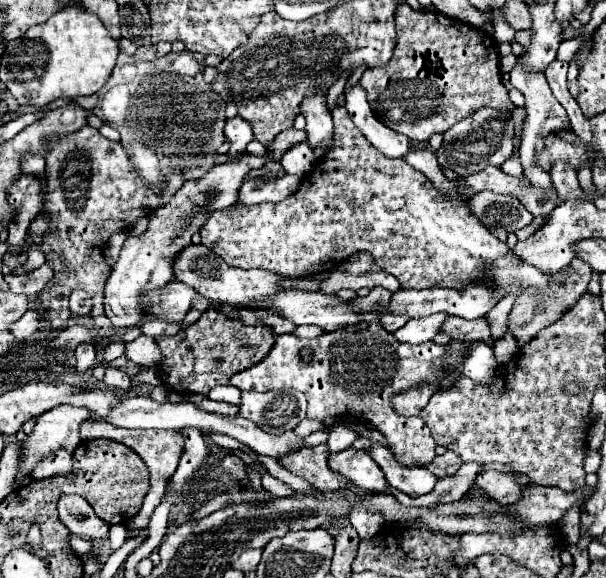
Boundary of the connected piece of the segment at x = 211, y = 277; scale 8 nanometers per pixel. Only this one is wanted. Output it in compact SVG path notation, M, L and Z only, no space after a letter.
M191 245L185 247L179 253L179 259L175 259L175 279L181 279L181 283L187 283L199 291L205 299L219 303L219 305L231 305L237 309L255 309L255 303L265 303L269 297L275 295L275 291L281 291L281 275L275 275L271 271L263 269L235 269L229 267L219 255L209 251L203 245Z

